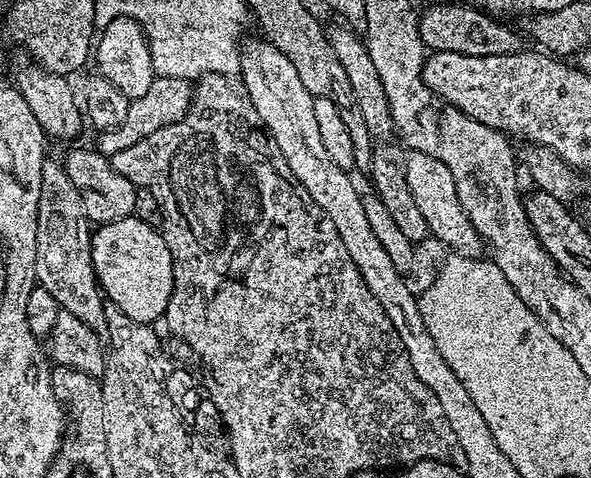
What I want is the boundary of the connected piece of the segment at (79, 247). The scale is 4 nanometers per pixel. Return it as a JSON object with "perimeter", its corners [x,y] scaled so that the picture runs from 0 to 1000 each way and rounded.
{"perimeter":[[[88,331],[71,347],[71,397],[64,414],[64,548],[61,582],[66,600],[85,607],[103,646],[129,665],[139,665],[146,682],[174,697],[183,669],[176,663],[179,621],[169,609],[162,567],[156,554],[156,487],[152,462],[142,437],[142,404],[125,389],[113,349]]]}

